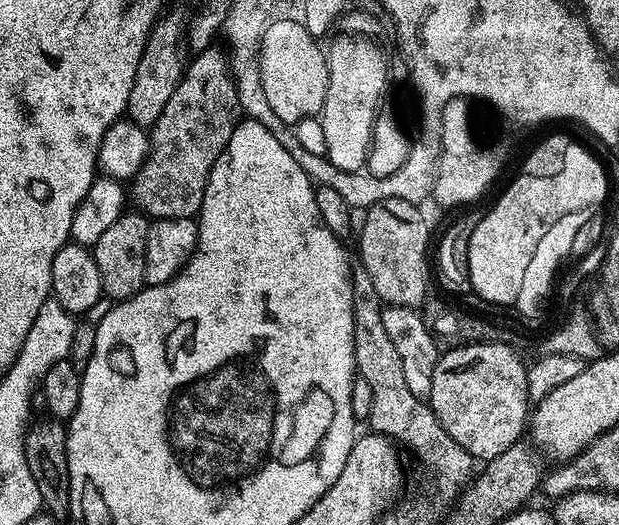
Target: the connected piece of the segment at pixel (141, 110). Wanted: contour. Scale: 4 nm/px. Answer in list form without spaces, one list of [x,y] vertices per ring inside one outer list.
[[[159,20],[150,31],[146,41],[145,53],[141,56],[140,65],[128,95],[126,104],[127,118],[138,126],[153,128],[156,119],[164,111],[164,106],[172,97],[172,92],[182,80],[184,60],[182,61],[182,27],[174,21]]]

